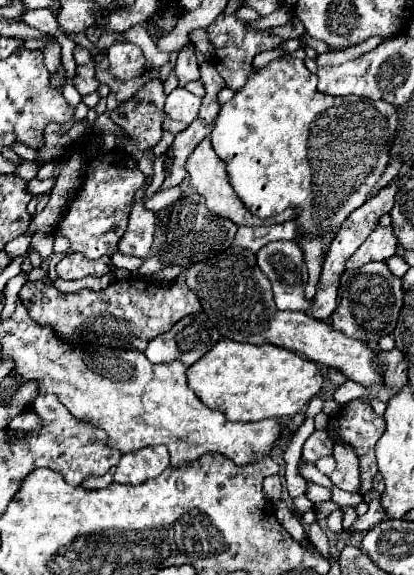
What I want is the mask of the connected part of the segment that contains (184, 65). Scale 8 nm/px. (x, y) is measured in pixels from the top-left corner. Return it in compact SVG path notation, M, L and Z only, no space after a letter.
M187 45L175 61L175 75L179 81L179 87L185 87L189 81L199 79L199 67L197 67L197 57L195 57L195 47Z

